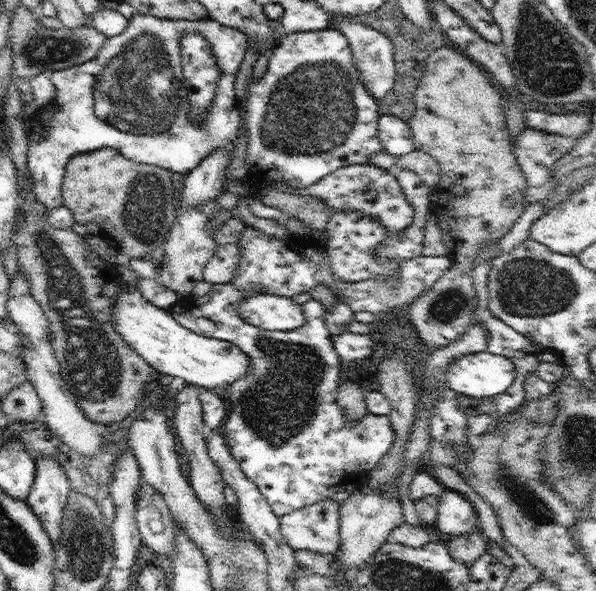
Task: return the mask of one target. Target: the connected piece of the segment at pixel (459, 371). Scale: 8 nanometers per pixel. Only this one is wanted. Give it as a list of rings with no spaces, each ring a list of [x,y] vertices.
[[[487,351],[456,358],[444,373],[448,387],[465,399],[498,396],[512,386],[515,375],[510,359]]]

